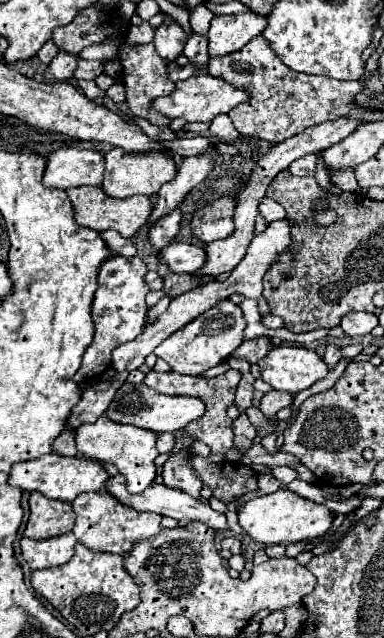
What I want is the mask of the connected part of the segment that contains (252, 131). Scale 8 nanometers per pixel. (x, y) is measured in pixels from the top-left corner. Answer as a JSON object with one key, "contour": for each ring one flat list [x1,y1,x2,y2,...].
{"contour":[[261,37,249,41,249,45,237,53,213,57,209,61,209,75,221,77,249,93,249,101,233,107,229,117,241,135,259,137,269,143,281,143,307,127,351,113,351,109,355,109,355,95,363,89,359,81,337,81,325,75,307,75,289,69,277,53,273,53,269,41]]}

